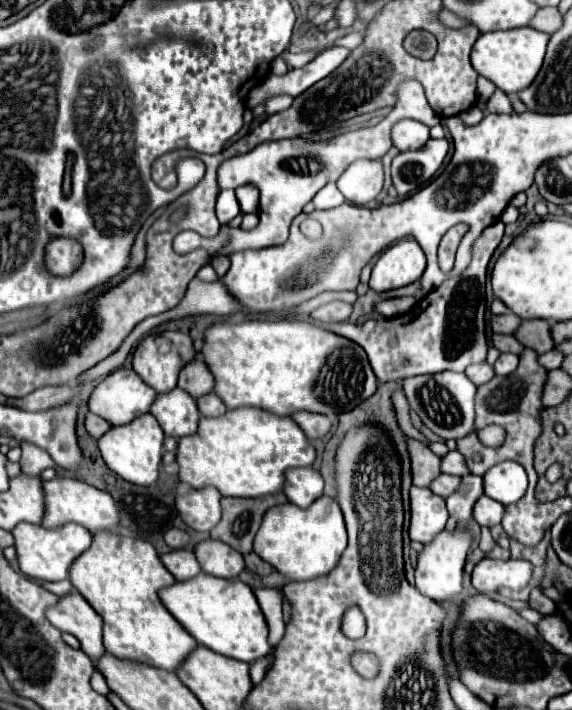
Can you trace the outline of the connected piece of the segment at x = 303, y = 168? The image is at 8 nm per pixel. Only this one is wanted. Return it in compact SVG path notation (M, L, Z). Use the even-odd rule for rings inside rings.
M404 81L398 87L398 101L388 117L384 117L376 127L366 127L358 131L342 133L330 141L304 141L304 139L282 139L270 141L254 147L250 153L230 157L218 167L218 185L220 191L236 189L238 185L254 183L260 189L260 207L258 217L260 223L250 231L232 233L230 227L222 227L216 237L206 239L194 231L182 231L174 239L176 253L188 253L198 247L206 249L212 257L214 255L232 255L246 249L264 249L282 245L288 239L288 229L292 219L302 213L302 207L312 201L312 197L330 181L336 181L342 171L354 163L356 159L380 159L392 147L390 141L390 125L400 119L414 119L428 125L429 128L440 123L436 111L428 105L424 97L424 89L416 81Z

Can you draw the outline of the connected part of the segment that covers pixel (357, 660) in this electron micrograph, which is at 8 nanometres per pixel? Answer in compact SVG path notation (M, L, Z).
M354 653L352 667L354 667L354 671L358 671L358 675L362 675L366 679L378 677L378 671L380 671L380 663L374 653Z

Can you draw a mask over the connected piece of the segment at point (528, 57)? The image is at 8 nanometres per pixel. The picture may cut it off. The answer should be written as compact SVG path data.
M518 27L508 31L490 31L478 37L478 41L472 47L472 67L478 75L490 79L498 89L504 93L518 93L526 89L534 77L538 75L542 67L542 59L548 45L548 35L542 31L536 31L532 27Z

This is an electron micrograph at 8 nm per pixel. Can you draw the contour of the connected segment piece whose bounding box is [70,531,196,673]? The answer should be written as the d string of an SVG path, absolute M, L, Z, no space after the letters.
M106 531L92 535L92 539L94 543L74 561L70 583L102 617L106 651L120 659L142 661L174 673L196 647L196 641L158 599L158 589L170 587L176 579L166 571L156 549L148 541Z

